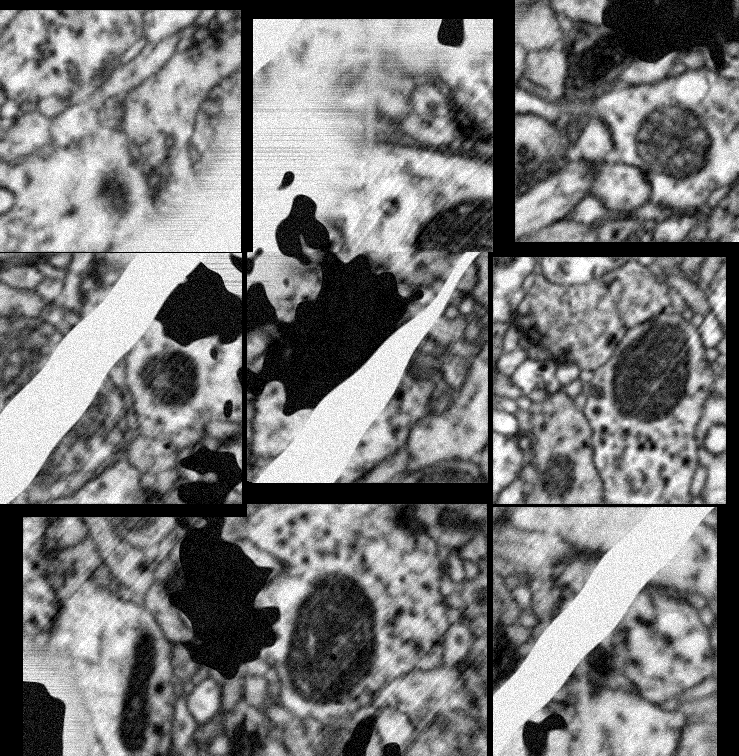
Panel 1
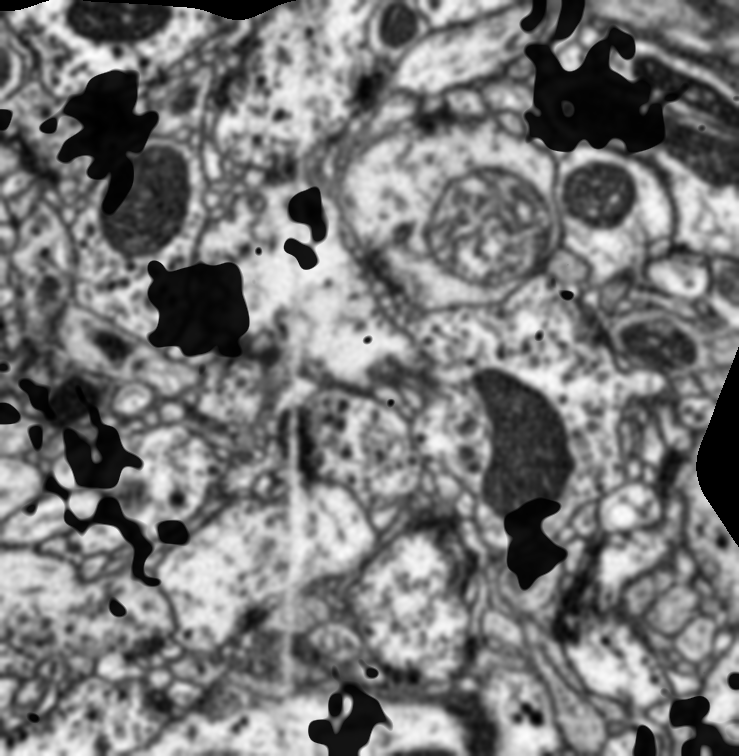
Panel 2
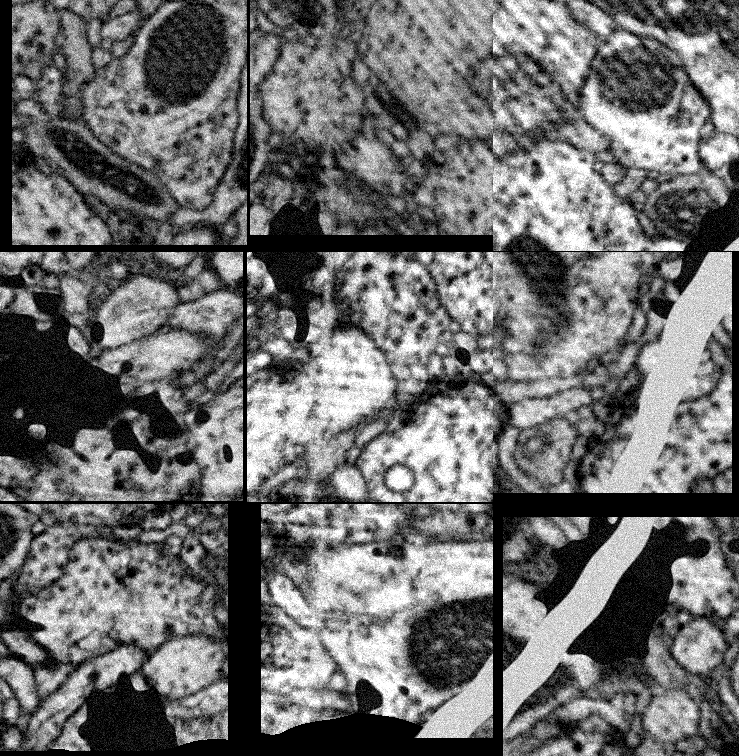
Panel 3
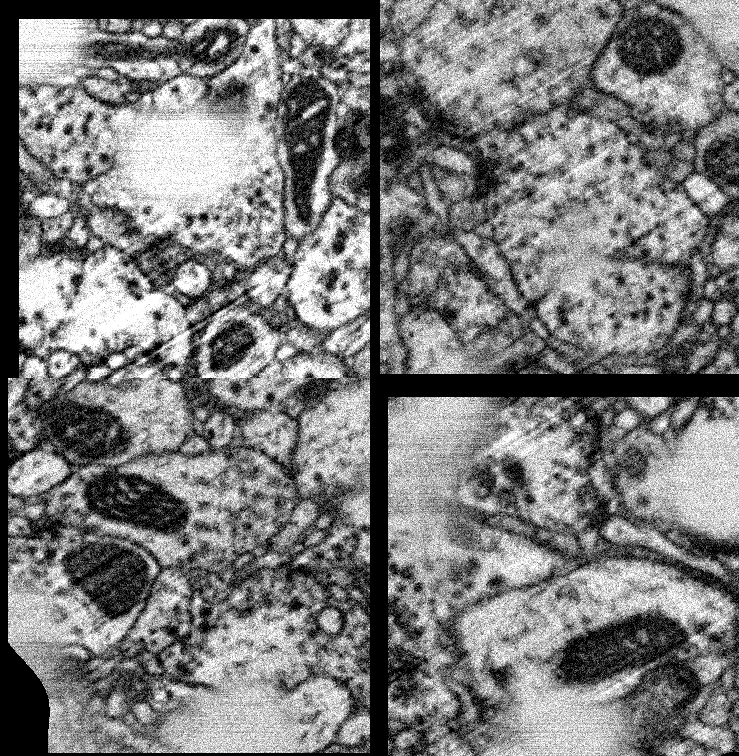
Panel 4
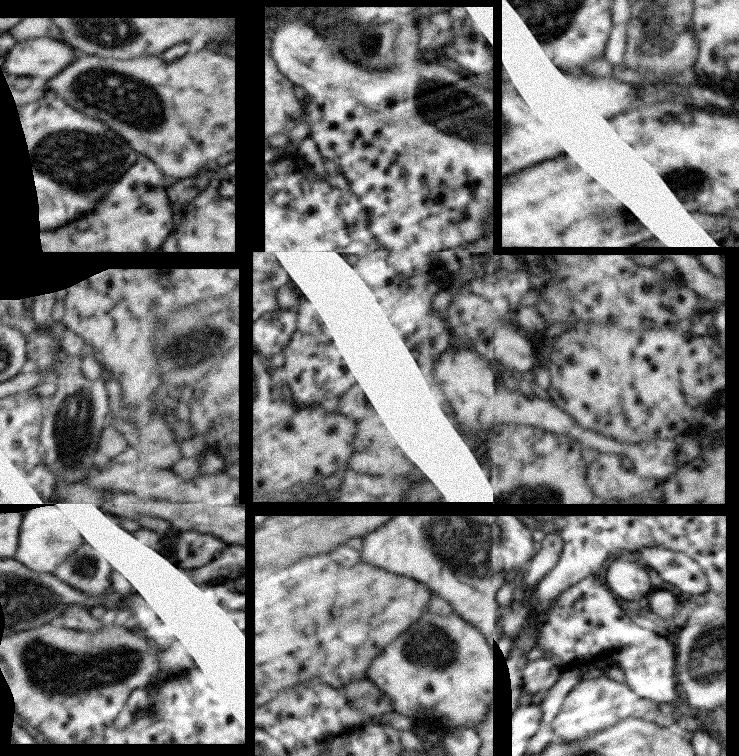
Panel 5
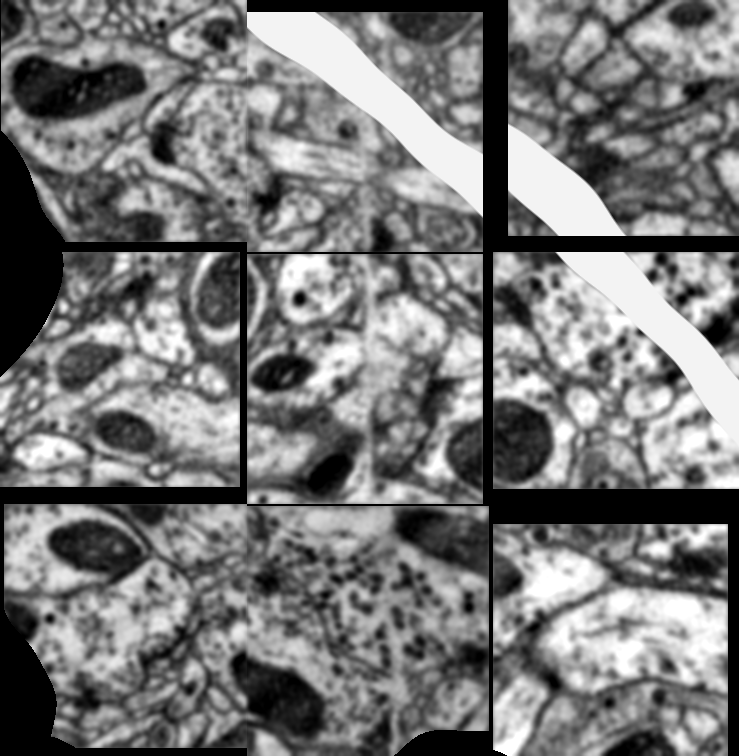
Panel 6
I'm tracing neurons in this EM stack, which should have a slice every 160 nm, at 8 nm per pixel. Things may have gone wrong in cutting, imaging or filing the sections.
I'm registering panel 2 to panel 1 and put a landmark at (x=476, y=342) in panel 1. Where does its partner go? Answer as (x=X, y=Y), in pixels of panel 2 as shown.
(x=175, y=684)

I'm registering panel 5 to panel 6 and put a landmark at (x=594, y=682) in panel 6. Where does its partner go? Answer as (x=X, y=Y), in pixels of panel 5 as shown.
(x=615, y=235)

